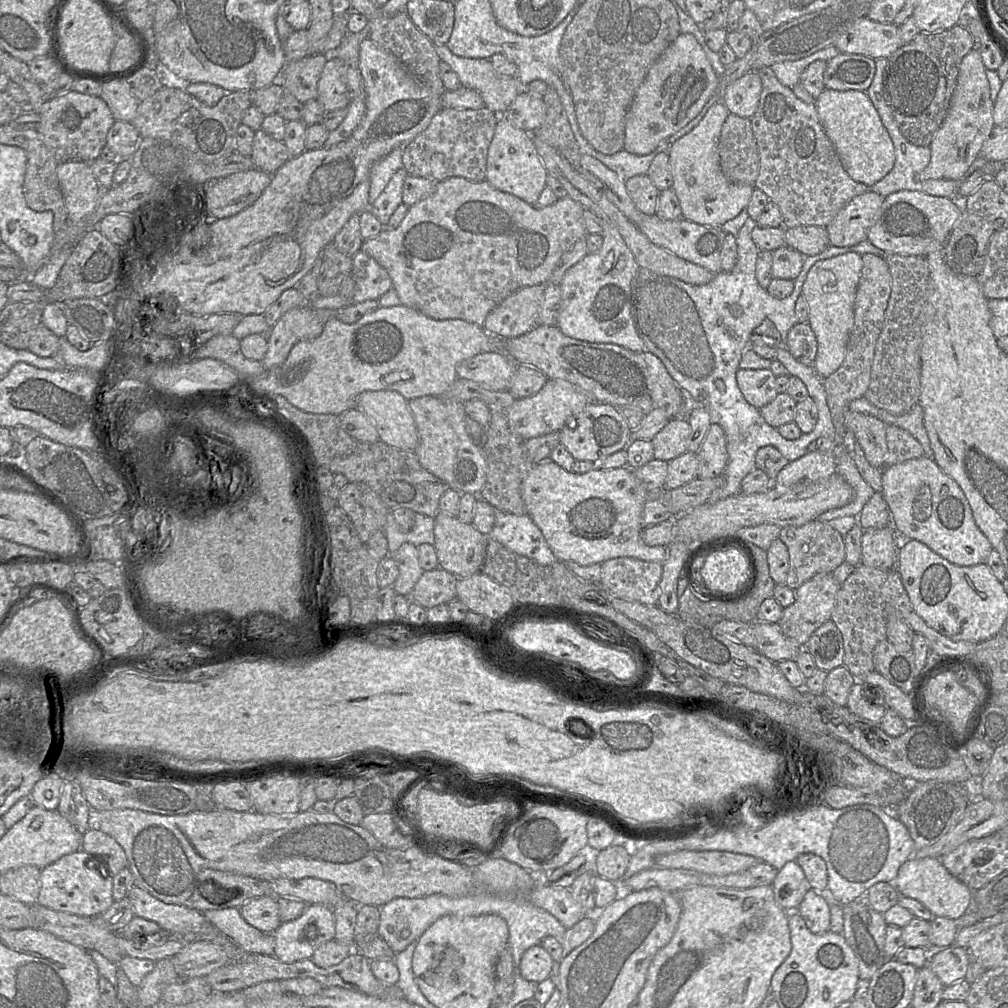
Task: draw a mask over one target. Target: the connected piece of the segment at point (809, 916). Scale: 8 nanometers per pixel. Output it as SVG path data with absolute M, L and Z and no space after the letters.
M810 888L797 912L803 917L807 928L814 934L821 934L830 929L830 905L820 892Z

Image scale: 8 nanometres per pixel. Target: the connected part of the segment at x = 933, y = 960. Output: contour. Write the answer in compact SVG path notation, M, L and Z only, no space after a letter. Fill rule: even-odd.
M949 946L930 952L929 968L937 975L944 987L966 978L970 954L963 947Z

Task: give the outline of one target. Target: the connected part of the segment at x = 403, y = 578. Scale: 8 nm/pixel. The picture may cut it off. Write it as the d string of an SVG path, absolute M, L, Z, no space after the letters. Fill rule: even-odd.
M403 543L399 549L389 554L398 567L398 577L393 584L396 594L406 597L423 574L418 558L418 549L411 543Z

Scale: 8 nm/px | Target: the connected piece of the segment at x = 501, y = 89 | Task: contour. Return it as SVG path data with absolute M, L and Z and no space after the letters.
M435 45L435 50L440 60L458 75L461 85L477 91L485 107L496 114L504 113L525 89L516 77L496 73L489 59L457 56L447 45Z

